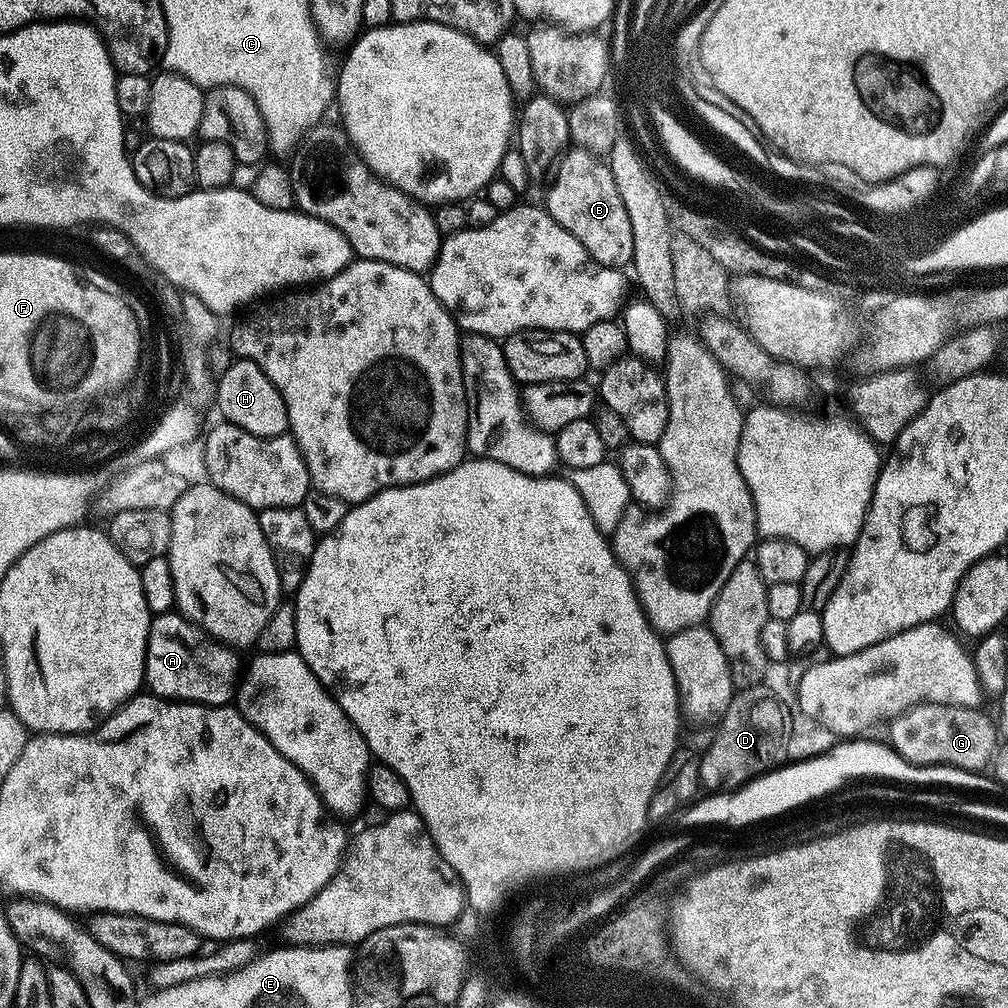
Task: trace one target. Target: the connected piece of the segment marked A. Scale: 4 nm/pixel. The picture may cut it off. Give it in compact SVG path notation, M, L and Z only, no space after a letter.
M179 611L153 615L144 663L147 691L163 700L189 704L231 705L242 676L242 660L240 664L236 656L239 656L237 649L215 640L203 628L181 616Z

